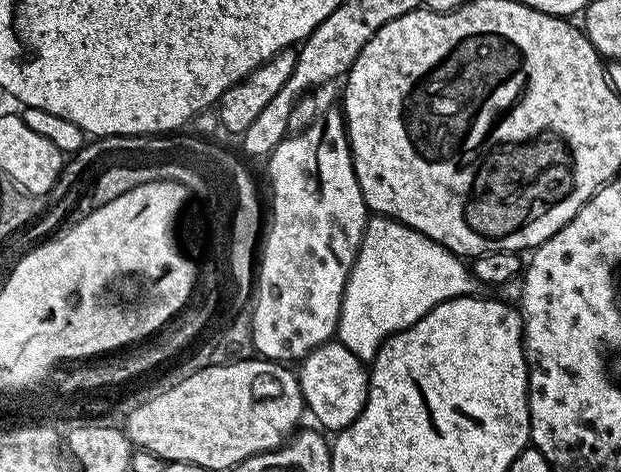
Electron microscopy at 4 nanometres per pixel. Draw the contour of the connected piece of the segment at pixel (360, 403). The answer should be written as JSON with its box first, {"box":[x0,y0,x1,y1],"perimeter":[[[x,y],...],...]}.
{"box":[296,341,370,433],"perimeter":[[[331,341],[317,347],[315,351],[309,351],[299,367],[302,368],[296,371],[298,384],[309,414],[311,411],[330,433],[337,433],[350,426],[364,409],[366,396],[370,393],[367,364],[356,358],[344,344]]]}

